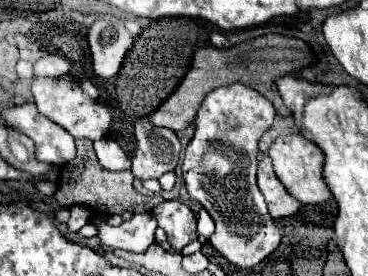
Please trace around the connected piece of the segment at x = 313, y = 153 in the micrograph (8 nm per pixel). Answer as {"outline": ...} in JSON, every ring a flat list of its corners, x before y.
{"outline":[[284,135,272,143,268,155,272,157,276,177,282,181,282,185,288,189,288,193,292,197,296,197,300,203,314,205,314,203,324,203,330,199,332,193,322,175,324,153,320,151,320,147,316,147,316,143,308,141,302,135]]}

